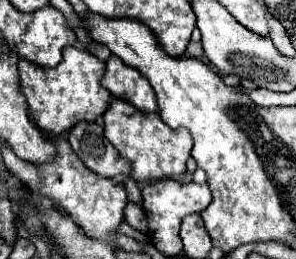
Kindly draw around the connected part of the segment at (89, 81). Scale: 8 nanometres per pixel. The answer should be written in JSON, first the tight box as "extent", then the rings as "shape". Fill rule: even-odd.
{"extent":[18,47,110,137],"shape":[[[66,47],[64,59],[52,67],[40,67],[30,63],[28,59],[18,59],[18,75],[20,75],[20,93],[28,103],[28,117],[46,133],[58,137],[68,133],[78,121],[98,121],[110,103],[110,93],[102,87],[102,73],[106,71],[106,63],[100,61],[86,49]]]}

